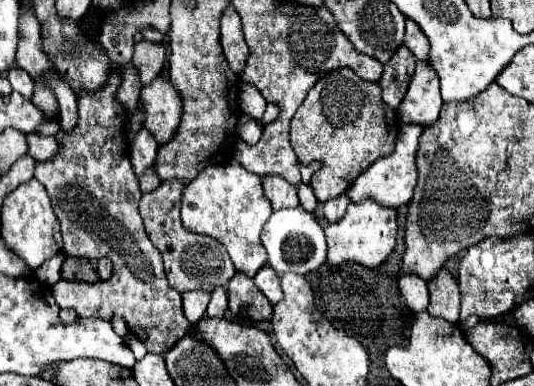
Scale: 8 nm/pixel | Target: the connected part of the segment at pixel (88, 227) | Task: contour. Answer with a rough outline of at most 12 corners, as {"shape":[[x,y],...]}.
{"shape":[[113,71],[37,163],[63,253],[111,279],[61,279],[59,307],[119,315],[165,353],[189,329],[139,215]]}

